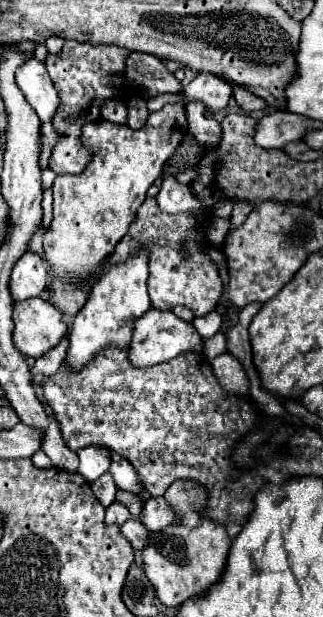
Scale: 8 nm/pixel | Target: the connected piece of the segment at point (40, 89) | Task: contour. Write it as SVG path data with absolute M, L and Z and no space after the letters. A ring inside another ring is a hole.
M28 56L16 72L16 84L38 118L42 122L50 122L58 108L58 92L46 74L44 62L36 60L36 56Z

